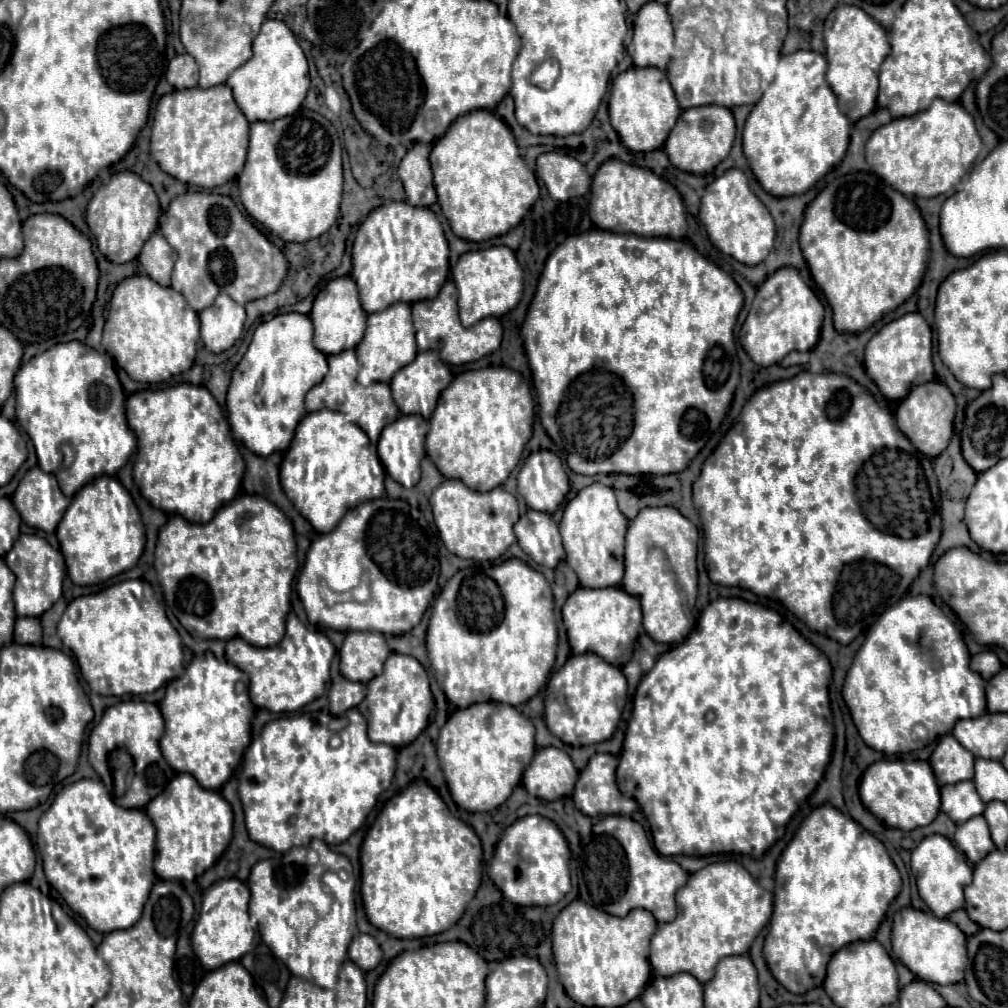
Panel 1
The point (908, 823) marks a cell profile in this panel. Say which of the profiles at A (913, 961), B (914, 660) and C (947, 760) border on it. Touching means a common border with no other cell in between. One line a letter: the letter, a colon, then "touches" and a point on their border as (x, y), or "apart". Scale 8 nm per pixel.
A: apart
B: touches (893, 756)
C: touches (933, 773)

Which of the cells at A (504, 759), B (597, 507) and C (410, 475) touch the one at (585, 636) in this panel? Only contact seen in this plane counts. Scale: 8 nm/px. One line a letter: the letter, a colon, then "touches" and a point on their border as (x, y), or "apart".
A: apart
B: touches (600, 588)
C: apart

